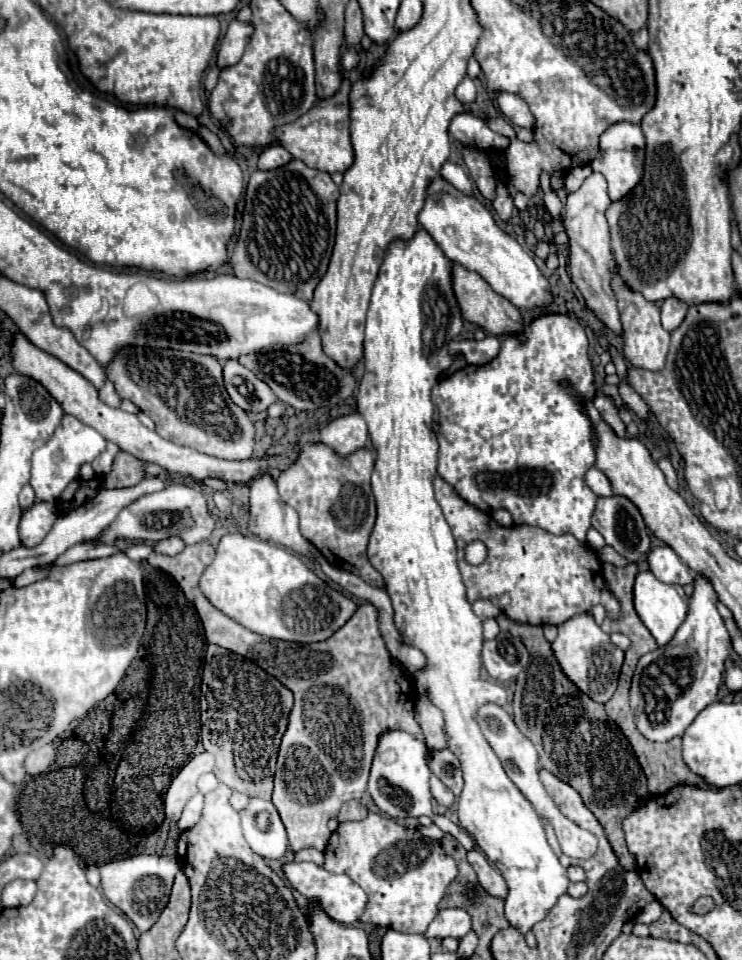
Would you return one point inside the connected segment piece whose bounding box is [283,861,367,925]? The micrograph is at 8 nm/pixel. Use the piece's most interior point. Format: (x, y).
(343, 899)

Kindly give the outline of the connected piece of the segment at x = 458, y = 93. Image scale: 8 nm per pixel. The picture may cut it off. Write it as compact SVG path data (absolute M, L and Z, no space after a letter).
M468 76L465 77L455 90L455 96L462 103L471 103L476 99L476 87Z

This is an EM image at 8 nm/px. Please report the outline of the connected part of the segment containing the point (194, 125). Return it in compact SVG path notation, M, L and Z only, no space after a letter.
M175 111L175 121L177 121L181 127L187 127L187 129L193 129L193 131L197 131L197 129L199 129L199 123L197 123L197 119L195 119L193 115L189 115L189 113Z

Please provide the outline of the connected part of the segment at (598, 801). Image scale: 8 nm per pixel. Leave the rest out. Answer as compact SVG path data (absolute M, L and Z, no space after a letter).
M499 615L497 623L501 631L521 635L521 641L529 651L529 667L517 677L513 719L519 731L535 745L539 753L539 769L551 771L581 795L587 809L601 823L621 867L627 871L635 869L635 857L625 845L621 821L635 803L649 797L649 789L629 741L621 729L609 721L603 705L585 697L585 693L563 675L541 627L515 623L505 615Z

